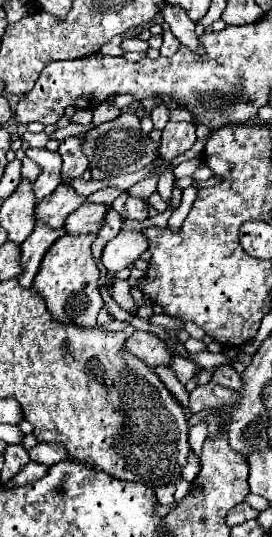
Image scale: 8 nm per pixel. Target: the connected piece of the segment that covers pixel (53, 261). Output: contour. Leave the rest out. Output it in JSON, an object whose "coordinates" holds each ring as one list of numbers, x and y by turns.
{"coordinates":[[66,234,60,240,56,240,48,248,48,252,40,264,40,270,36,274,36,280,32,284,32,290,36,290,46,300,46,306,48,306,48,312,52,314,52,318,62,324,94,328,96,316,104,306,102,296,98,292,100,270,90,254,90,244,94,238,96,238,94,234,82,234,82,236]]}

